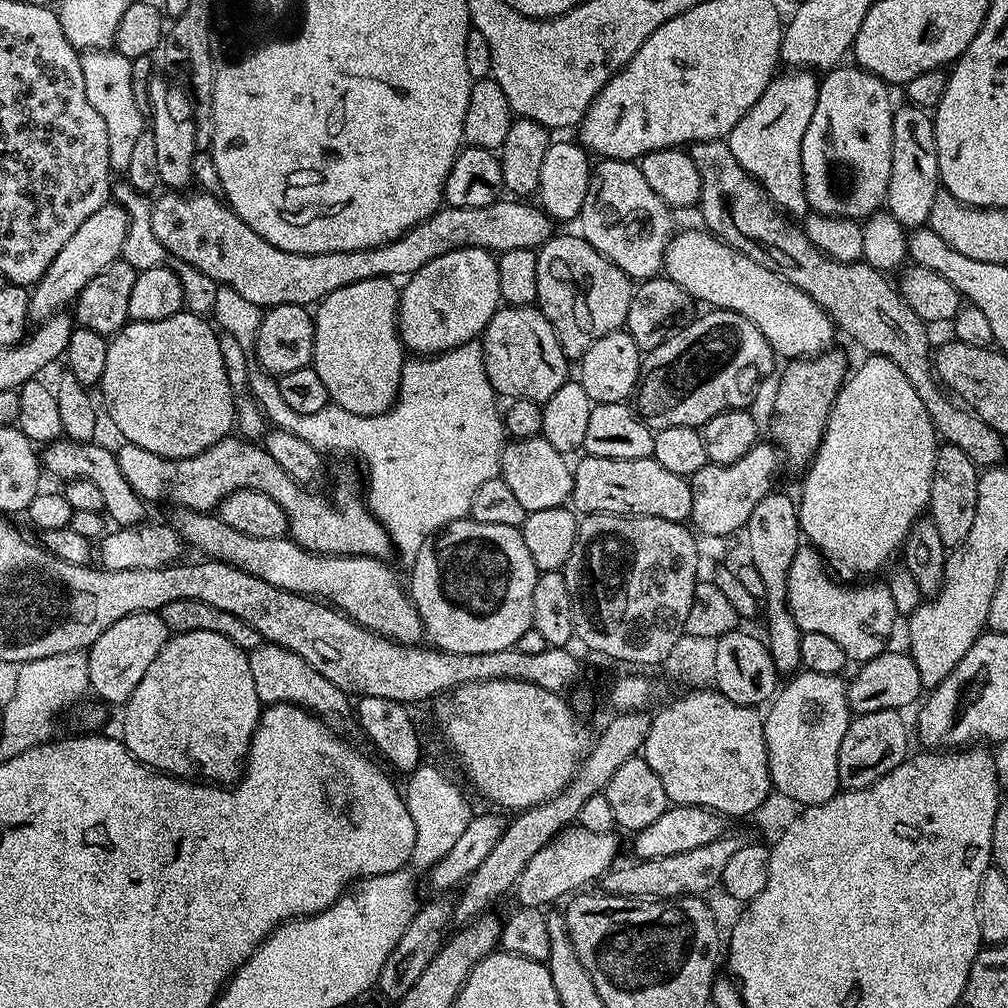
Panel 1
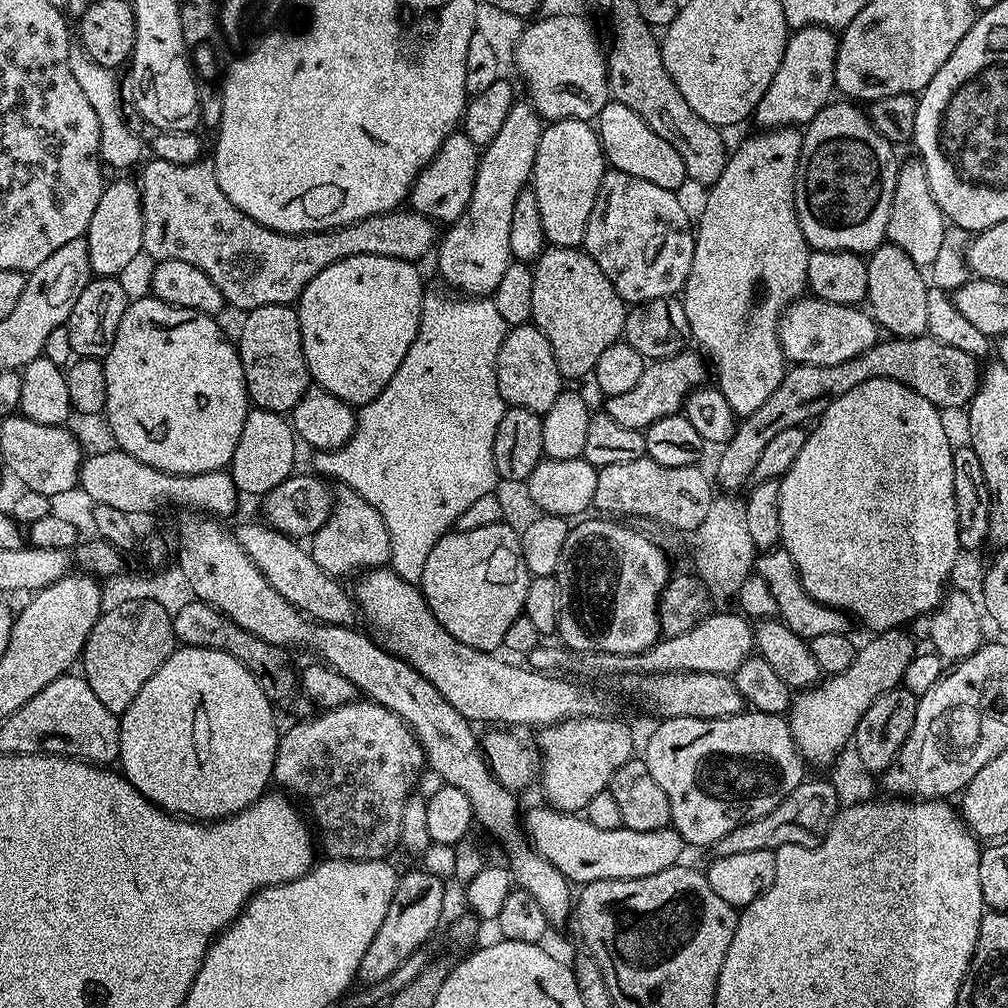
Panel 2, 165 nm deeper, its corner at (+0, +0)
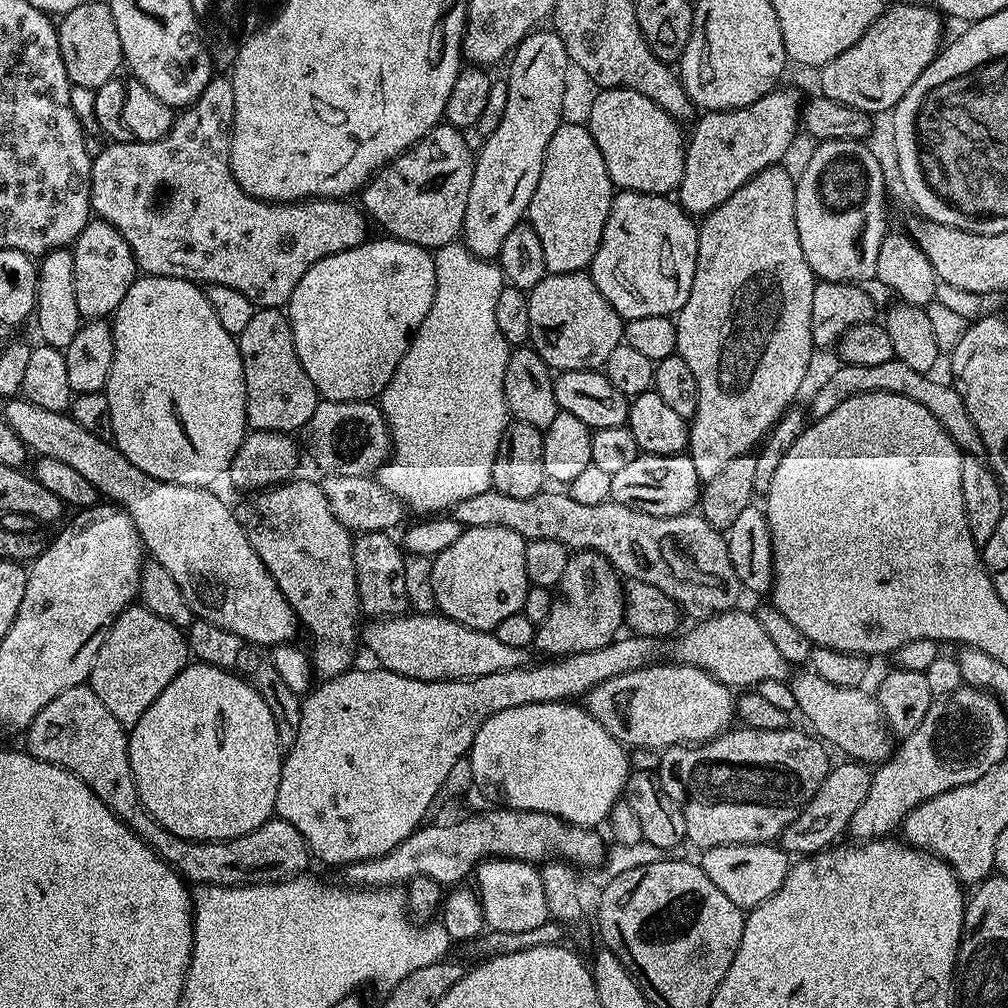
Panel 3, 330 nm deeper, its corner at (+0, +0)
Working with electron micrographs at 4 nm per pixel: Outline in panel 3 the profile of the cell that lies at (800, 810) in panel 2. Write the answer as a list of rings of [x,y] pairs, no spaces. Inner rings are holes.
[[[846,762],[829,771],[828,777],[818,786],[814,798],[786,826],[786,830],[778,838],[779,847],[789,854],[811,854],[823,852],[825,848],[835,845],[841,835],[847,833],[850,818],[854,818],[854,810],[862,806],[863,800],[870,794],[872,772],[863,763]]]

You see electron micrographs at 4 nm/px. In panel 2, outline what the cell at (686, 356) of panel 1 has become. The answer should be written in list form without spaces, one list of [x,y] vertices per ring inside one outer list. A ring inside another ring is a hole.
[[[685,350],[676,356],[667,356],[664,360],[651,361],[645,367],[642,378],[638,378],[634,390],[607,397],[603,401],[605,404],[602,404],[603,411],[608,412],[610,418],[614,418],[614,422],[622,426],[646,430],[654,422],[658,422],[658,418],[675,416],[683,409],[689,392],[705,383],[704,364],[706,368],[705,357],[696,350]]]

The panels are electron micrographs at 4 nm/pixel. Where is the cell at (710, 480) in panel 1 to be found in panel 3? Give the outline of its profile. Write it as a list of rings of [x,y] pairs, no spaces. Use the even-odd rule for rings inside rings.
[[[895,358],[890,362],[881,362],[878,366],[862,366],[861,364],[841,363],[839,367],[840,368],[834,369],[833,372],[821,382],[820,389],[813,394],[812,412],[810,408],[810,416],[812,420],[826,418],[826,414],[830,414],[830,410],[838,410],[838,406],[842,406],[842,402],[846,402],[858,394],[870,394],[871,392],[902,394],[906,398],[914,398],[914,402],[918,402],[918,406],[926,406],[926,410],[930,410],[930,414],[934,414],[934,418],[938,418],[938,422],[945,430],[947,430],[953,442],[960,446],[961,452],[970,456],[980,456],[981,453],[983,453],[984,443],[978,434],[978,426],[974,426],[974,422],[966,410],[966,402],[962,402],[958,390],[951,383],[945,382],[945,384],[943,384],[942,381],[935,380],[935,375],[913,370],[911,366],[906,366],[906,362],[902,362]]]

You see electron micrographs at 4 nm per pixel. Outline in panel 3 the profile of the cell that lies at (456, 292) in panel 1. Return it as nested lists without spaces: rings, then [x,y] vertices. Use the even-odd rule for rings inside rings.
[[[533,30],[512,53],[510,57],[512,65],[506,73],[508,81],[506,114],[502,114],[498,130],[483,137],[484,145],[478,148],[474,156],[476,165],[474,178],[470,182],[470,198],[466,198],[462,243],[483,260],[495,261],[502,250],[502,242],[506,242],[506,234],[510,234],[510,230],[514,230],[514,226],[518,226],[525,219],[530,198],[534,198],[534,190],[538,186],[538,174],[542,174],[546,146],[550,146],[554,130],[558,130],[562,123],[560,115],[564,112],[564,91],[568,88],[570,61],[560,35],[554,30],[540,31],[544,30]]]

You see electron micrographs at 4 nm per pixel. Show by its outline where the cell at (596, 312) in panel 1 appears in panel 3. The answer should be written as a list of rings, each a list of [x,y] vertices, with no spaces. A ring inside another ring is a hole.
[[[587,271],[545,274],[528,292],[528,305],[531,347],[557,373],[603,369],[610,350],[623,341],[625,321],[602,298]]]

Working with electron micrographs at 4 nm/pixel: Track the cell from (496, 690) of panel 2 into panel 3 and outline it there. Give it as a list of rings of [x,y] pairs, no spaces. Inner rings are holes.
[[[657,662],[646,668],[636,668],[633,672],[618,674],[586,693],[586,709],[602,726],[625,746],[633,749],[654,748],[663,750],[675,748],[678,744],[702,744],[715,736],[729,731],[736,716],[736,700],[733,689],[718,682],[709,672],[689,664]]]

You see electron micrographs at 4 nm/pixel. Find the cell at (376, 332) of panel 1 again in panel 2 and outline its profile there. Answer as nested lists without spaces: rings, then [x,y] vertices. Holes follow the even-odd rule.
[[[374,254],[351,256],[342,262],[334,262],[334,266],[326,266],[326,270],[322,270],[322,274],[316,275],[308,283],[306,290],[302,290],[298,301],[302,346],[304,347],[304,357],[308,363],[309,377],[319,387],[326,389],[330,394],[342,398],[347,404],[353,406],[369,404],[371,400],[378,398],[378,394],[382,394],[382,390],[386,390],[386,382],[390,382],[390,378],[394,378],[398,366],[402,366],[402,358],[406,358],[406,350],[410,350],[410,342],[414,342],[414,334],[418,334],[426,283],[424,284],[424,280],[420,277],[420,272],[416,268],[419,267],[413,261],[403,260],[402,258],[382,258]]]

